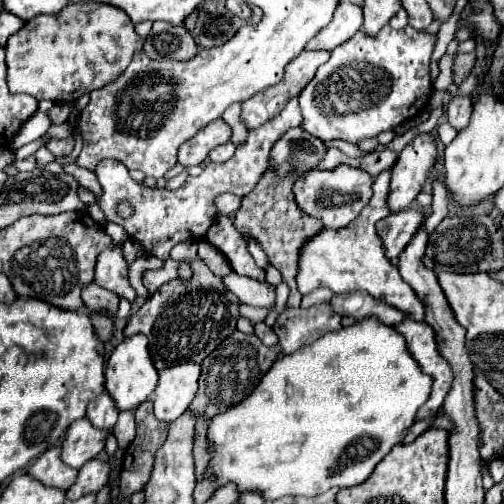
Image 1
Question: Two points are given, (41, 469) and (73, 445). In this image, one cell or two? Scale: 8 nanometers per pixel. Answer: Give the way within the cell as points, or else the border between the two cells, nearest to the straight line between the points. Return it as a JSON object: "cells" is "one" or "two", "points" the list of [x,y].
{"cells":"two","points":[[60,443],[63,447],[62,461],[64,461],[64,463],[66,463],[66,465],[69,465],[71,468],[78,470]]}

